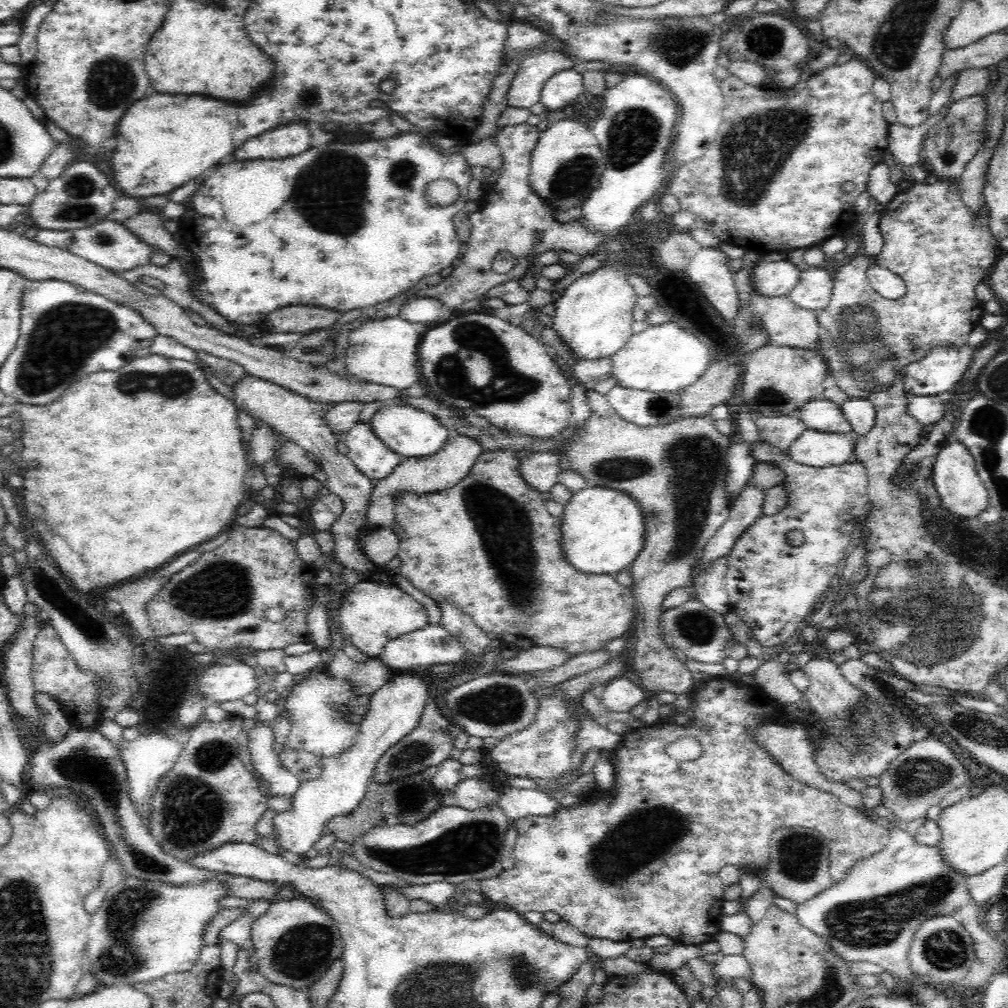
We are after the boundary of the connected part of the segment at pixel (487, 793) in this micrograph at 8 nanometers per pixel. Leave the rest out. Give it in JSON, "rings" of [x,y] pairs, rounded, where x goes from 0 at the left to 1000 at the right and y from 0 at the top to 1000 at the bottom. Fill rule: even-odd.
{"rings":[[[479,771],[457,773],[454,780],[450,782],[450,790],[452,790],[451,798],[464,804],[494,797],[495,792],[491,779]]]}

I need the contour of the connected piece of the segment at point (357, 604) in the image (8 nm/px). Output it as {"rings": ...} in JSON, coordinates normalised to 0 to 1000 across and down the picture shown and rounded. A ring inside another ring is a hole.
{"rings":[[[363,573],[353,578],[341,591],[336,605],[336,615],[341,635],[361,647],[366,653],[379,649],[387,634],[399,629],[411,628],[426,619],[421,601],[396,582]]]}

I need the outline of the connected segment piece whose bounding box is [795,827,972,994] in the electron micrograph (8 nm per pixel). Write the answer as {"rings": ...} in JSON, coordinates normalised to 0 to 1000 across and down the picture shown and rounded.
{"rings":[[[892,821],[881,822],[881,825],[882,835],[877,843],[851,852],[837,873],[826,876],[823,881],[792,898],[789,907],[796,919],[817,932],[835,952],[843,956],[853,952],[876,958],[879,964],[889,968],[895,976],[903,978],[899,986],[906,986],[909,976],[913,974],[901,953],[907,927],[923,911],[935,907],[944,908],[954,899],[964,896],[964,888],[960,884],[960,870],[935,852],[931,838],[919,839],[909,834],[901,824]]]}

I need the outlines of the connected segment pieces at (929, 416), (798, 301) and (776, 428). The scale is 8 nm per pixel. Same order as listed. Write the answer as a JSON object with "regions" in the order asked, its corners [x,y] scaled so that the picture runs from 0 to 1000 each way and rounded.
{"regions":[[[[906,392],[901,395],[899,406],[911,421],[922,425],[937,415],[941,403],[940,397],[931,392]]],[[[813,265],[796,269],[790,286],[782,296],[795,306],[810,310],[823,303],[828,277]]],[[[786,412],[748,413],[749,422],[757,438],[782,447],[801,426],[800,420]]]]}

